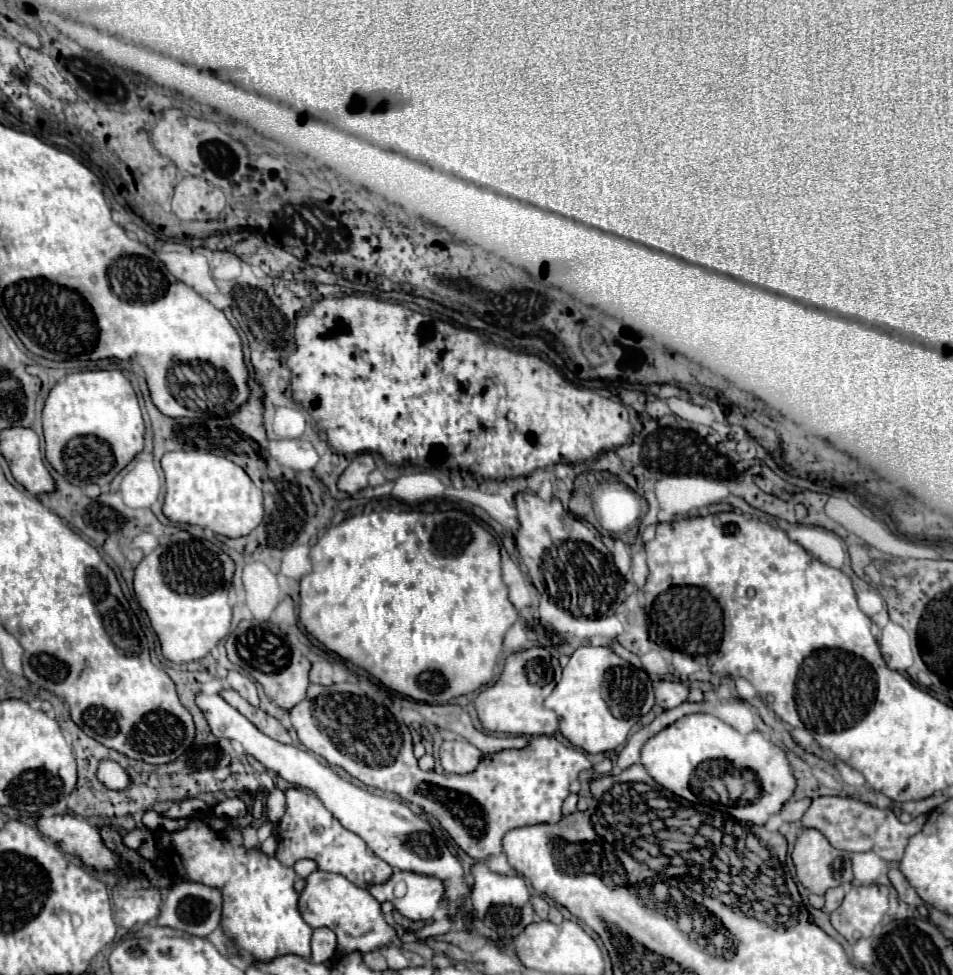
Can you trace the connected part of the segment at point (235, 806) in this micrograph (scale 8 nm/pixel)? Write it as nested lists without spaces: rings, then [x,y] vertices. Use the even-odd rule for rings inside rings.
[[[226,799],[226,801],[220,801],[212,807],[212,813],[214,817],[224,817],[224,819],[236,819],[236,817],[242,817],[246,813],[246,805],[240,801],[240,799]]]

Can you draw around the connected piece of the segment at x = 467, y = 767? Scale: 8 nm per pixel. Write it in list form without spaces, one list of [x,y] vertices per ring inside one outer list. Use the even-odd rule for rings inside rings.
[[[444,741],[440,745],[440,761],[446,773],[470,773],[480,763],[482,753],[468,741]]]

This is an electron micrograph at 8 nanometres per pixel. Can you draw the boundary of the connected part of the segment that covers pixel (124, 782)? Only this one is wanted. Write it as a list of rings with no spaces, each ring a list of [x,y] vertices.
[[[100,761],[96,775],[98,781],[112,791],[124,791],[128,789],[128,785],[132,785],[132,775],[116,761]]]

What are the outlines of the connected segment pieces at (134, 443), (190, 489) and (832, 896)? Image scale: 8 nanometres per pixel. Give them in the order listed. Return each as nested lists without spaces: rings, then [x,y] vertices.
[[[82,371],[70,373],[64,381],[56,383],[46,399],[44,411],[44,439],[46,439],[46,459],[48,463],[72,485],[86,487],[96,483],[100,487],[110,485],[110,481],[144,449],[144,419],[138,405],[136,391],[122,371]]]
[[[185,449],[166,453],[162,457],[162,469],[166,475],[164,515],[170,521],[208,527],[226,537],[248,535],[260,525],[264,517],[262,491],[236,463],[210,451]]]
[[[842,887],[828,889],[824,897],[826,897],[826,903],[824,903],[822,911],[824,911],[824,913],[832,913],[832,911],[842,903],[842,899],[844,899],[844,889],[842,889]]]

